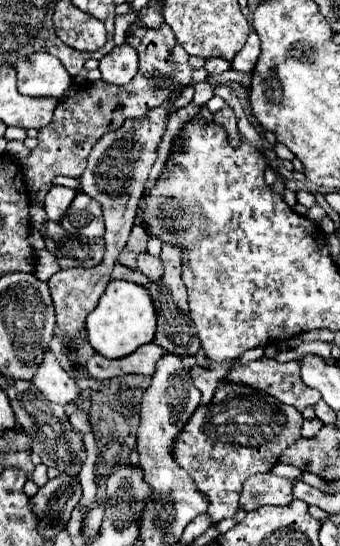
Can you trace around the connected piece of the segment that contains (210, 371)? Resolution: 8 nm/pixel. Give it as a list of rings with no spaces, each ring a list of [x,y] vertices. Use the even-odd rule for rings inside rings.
[[[208,362],[208,366],[200,366],[200,364],[192,364],[190,368],[190,376],[194,386],[202,392],[202,404],[208,404],[214,396],[216,384],[220,378],[224,378],[228,374],[228,370],[232,370],[230,362]]]

